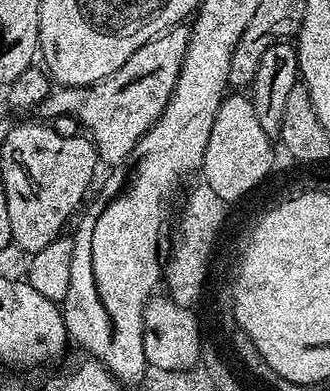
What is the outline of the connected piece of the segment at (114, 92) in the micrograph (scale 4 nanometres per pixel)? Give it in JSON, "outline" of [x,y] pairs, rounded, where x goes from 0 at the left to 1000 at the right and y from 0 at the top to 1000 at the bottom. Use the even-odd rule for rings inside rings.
{"outline":[[[530,66],[512,82],[452,102],[352,189],[264,225],[179,223],[121,269],[152,297],[227,297],[252,317],[258,345],[285,363],[300,412],[312,422],[379,419],[424,353],[485,302],[509,271],[509,251],[533,220],[552,151],[576,105],[561,69]]]}

